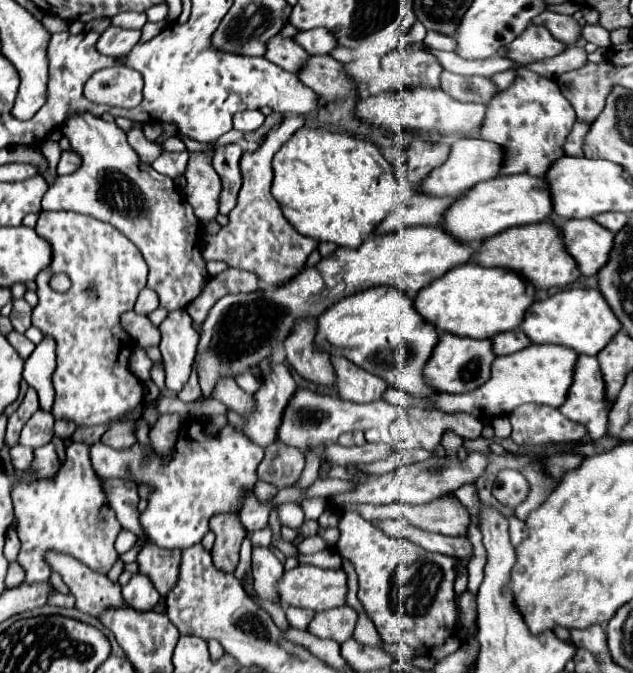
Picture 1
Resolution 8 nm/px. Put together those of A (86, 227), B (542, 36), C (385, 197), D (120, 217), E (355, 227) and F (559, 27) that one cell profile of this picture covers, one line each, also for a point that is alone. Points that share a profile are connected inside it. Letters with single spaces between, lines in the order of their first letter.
A
B
C E
D
F

